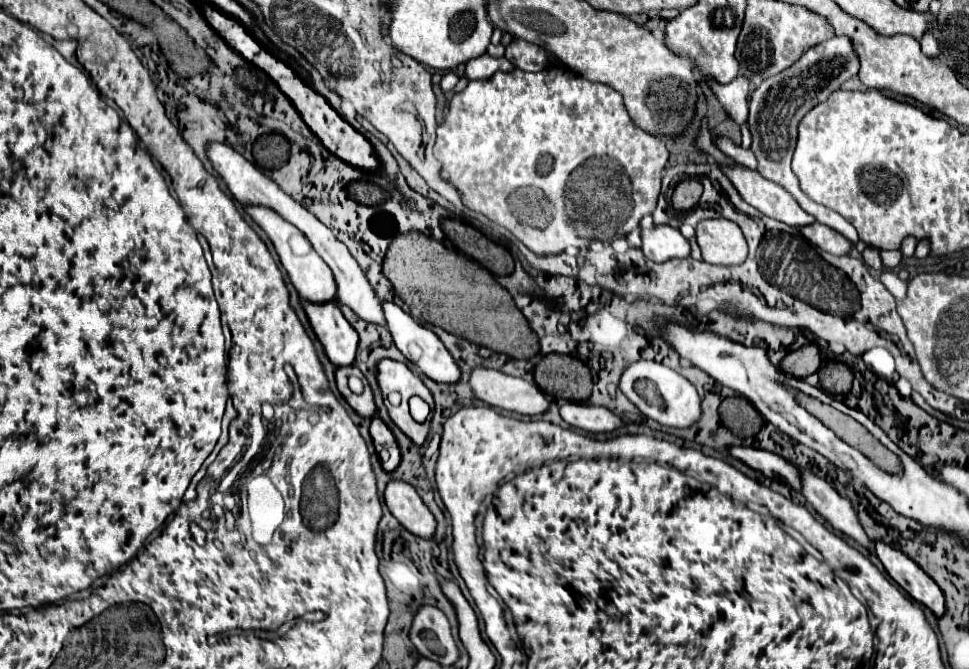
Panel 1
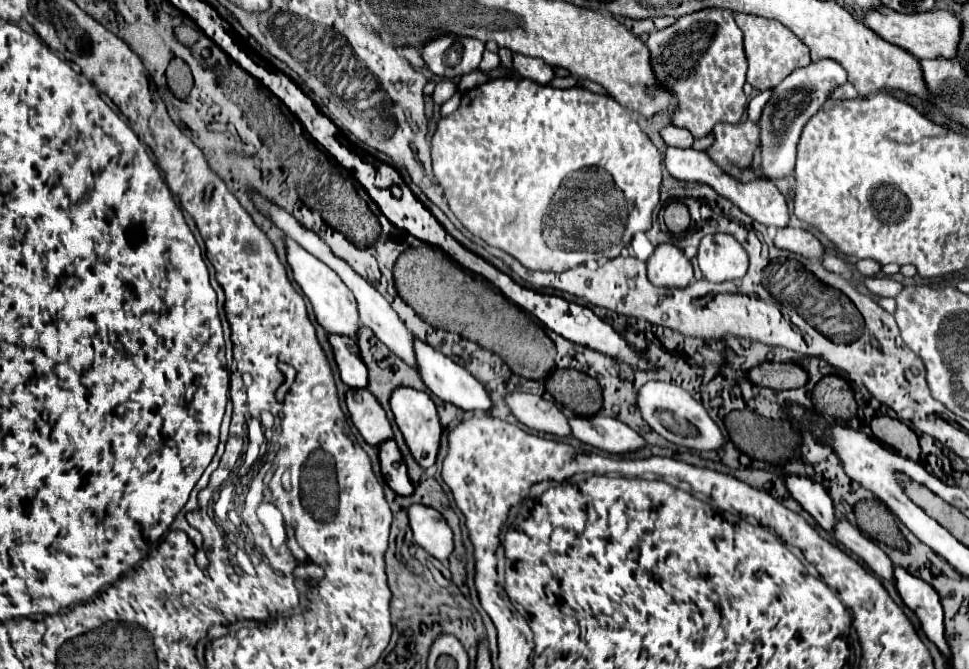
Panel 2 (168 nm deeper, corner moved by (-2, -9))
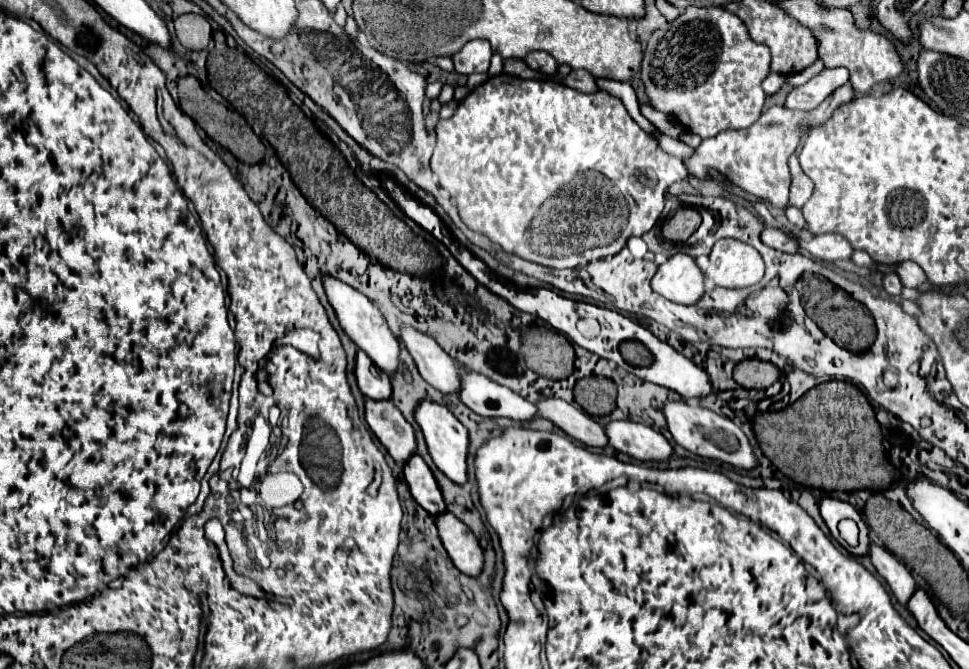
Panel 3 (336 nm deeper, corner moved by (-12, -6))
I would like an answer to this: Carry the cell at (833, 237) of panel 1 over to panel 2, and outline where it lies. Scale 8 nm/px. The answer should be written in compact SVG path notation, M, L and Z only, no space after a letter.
M793 227L777 229L773 235L773 241L779 249L787 249L803 257L823 257L825 255L825 245L813 233L805 229L793 229Z

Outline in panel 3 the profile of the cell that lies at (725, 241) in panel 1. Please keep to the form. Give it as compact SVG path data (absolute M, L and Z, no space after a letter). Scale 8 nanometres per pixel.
M723 238L719 240L711 254L709 254L709 268L705 270L705 276L711 278L715 282L715 286L721 286L721 288L747 288L747 286L753 286L757 284L761 278L763 278L763 272L765 272L765 264L763 264L763 258L761 254L741 242L741 240L735 240L735 238Z

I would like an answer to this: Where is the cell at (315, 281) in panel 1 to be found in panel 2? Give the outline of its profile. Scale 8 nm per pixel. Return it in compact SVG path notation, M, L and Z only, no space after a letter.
M285 237L285 251L287 251L287 263L291 265L291 271L293 271L293 279L297 281L297 285L309 299L317 323L327 333L355 337L357 329L361 327L361 321L357 315L357 303L355 303L353 293L347 289L347 285L339 279L339 275L333 269L329 269L325 263L315 259L311 253L307 253L303 247L299 247L299 243L295 243L289 237Z

